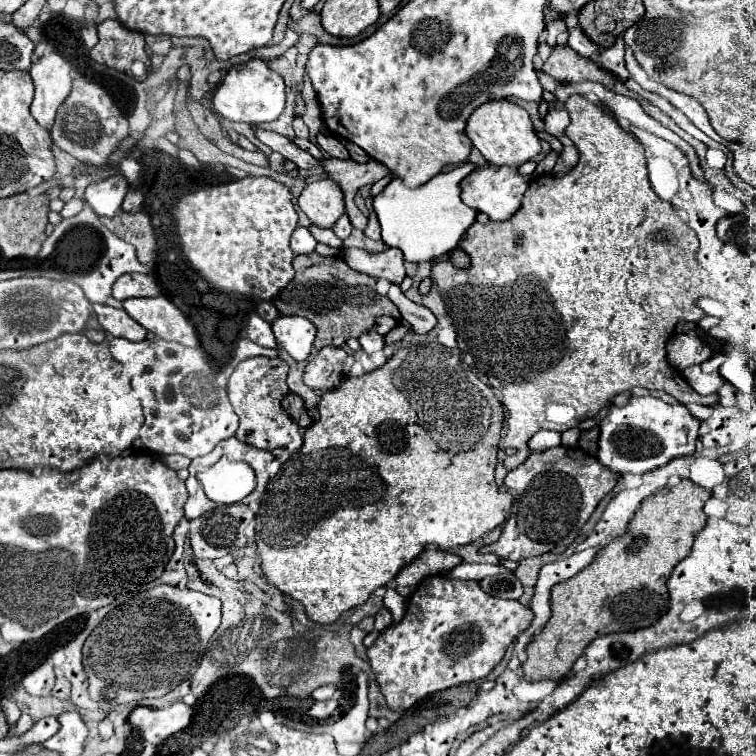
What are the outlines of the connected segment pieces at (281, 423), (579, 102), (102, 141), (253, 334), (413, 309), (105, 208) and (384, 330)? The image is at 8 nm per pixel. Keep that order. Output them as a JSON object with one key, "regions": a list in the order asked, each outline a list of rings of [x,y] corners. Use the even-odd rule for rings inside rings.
{"regions":[[[[251,357],[243,361],[229,379],[227,393],[233,405],[233,411],[239,415],[241,423],[235,433],[237,439],[251,443],[255,447],[263,447],[273,451],[275,457],[291,457],[303,443],[303,429],[293,423],[293,419],[283,411],[281,399],[289,395],[289,387],[285,383],[287,377],[287,363],[283,359],[269,359],[269,357]]],[[[573,95],[567,103],[565,103],[569,115],[571,115],[571,123],[565,129],[565,135],[575,143],[575,147],[579,149],[581,157],[579,163],[575,165],[575,169],[571,173],[567,173],[565,177],[553,177],[553,175],[543,175],[539,179],[531,181],[531,187],[525,193],[525,199],[517,211],[517,215],[511,217],[511,221],[503,221],[503,223],[495,223],[489,221],[487,225],[475,223],[471,227],[471,231],[467,231],[467,239],[463,239],[463,249],[469,253],[471,257],[471,269],[457,269],[453,267],[449,261],[437,261],[431,267],[431,279],[437,283],[441,297],[447,303],[447,313],[451,317],[451,323],[457,329],[457,345],[461,351],[467,351],[475,357],[477,367],[481,369],[481,375],[485,375],[487,383],[493,385],[495,389],[503,391],[503,399],[501,403],[505,405],[505,409],[509,411],[509,419],[507,419],[507,445],[517,449],[515,455],[505,459],[505,469],[511,471],[515,467],[519,467],[521,463],[525,463],[527,455],[529,455],[529,439],[541,431],[541,429],[551,429],[551,431],[567,431],[571,427],[577,427],[581,421],[597,417],[599,411],[611,403],[611,399],[623,391],[631,391],[633,387],[645,387],[649,391],[665,391],[669,395],[673,395],[679,403],[689,405],[689,403],[699,403],[699,405],[717,405],[719,403],[719,395],[699,395],[695,393],[687,381],[683,379],[683,375],[667,363],[667,339],[671,337],[675,325],[681,319],[695,319],[699,321],[701,317],[705,317],[705,311],[697,305],[697,299],[701,297],[713,297],[713,299],[727,299],[731,295],[731,291],[711,291],[711,279],[707,277],[707,273],[703,269],[653,269],[653,251],[667,251],[667,255],[671,255],[671,251],[679,251],[679,255],[683,253],[684,263],[696,263],[696,255],[699,249],[699,239],[691,227],[687,227],[679,215],[675,213],[675,209],[671,207],[671,203],[663,201],[657,197],[657,193],[653,191],[649,177],[647,177],[647,161],[645,161],[645,151],[643,145],[639,141],[635,141],[631,135],[627,135],[619,123],[611,117],[607,117],[605,113],[601,113],[601,109],[587,101],[585,97],[577,97]],[[521,233],[523,235],[523,243],[519,247],[515,247],[513,239],[515,235]]],[[[87,77],[73,79],[73,91],[59,107],[59,115],[51,129],[53,143],[69,155],[73,155],[77,161],[103,167],[109,161],[109,157],[117,151],[117,147],[127,139],[127,135],[129,123],[109,97],[109,93],[101,85],[89,81]]],[[[253,313],[249,317],[249,325],[247,325],[247,337],[263,347],[277,347],[277,339],[271,331],[271,325],[267,321],[263,321],[257,313]]],[[[391,285],[387,297],[397,305],[401,317],[413,327],[415,333],[429,333],[437,325],[435,315],[425,305],[417,305],[411,299],[407,299],[405,293],[399,289],[399,285]]],[[[111,175],[99,183],[93,183],[85,191],[85,201],[99,217],[115,217],[121,211],[123,197],[129,185],[121,175]]],[[[383,315],[383,317],[379,317],[379,319],[375,321],[375,331],[377,331],[379,335],[387,335],[387,333],[389,333],[393,327],[397,327],[397,325],[399,325],[397,319]]]]}

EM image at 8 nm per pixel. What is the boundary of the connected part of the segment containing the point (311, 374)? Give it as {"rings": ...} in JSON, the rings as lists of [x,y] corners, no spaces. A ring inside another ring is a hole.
{"rings":[[[325,347],[306,366],[306,381],[313,390],[331,391],[349,377],[353,363],[353,356],[343,349]]]}

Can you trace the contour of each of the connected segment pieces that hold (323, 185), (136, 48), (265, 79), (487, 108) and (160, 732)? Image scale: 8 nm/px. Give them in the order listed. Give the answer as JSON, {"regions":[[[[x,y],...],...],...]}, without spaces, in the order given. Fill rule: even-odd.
{"regions":[[[[319,179],[307,185],[297,203],[317,227],[333,227],[335,221],[345,213],[343,191],[333,179]]],[[[107,19],[97,25],[99,43],[89,51],[89,57],[95,63],[107,65],[117,71],[129,71],[133,61],[143,61],[151,65],[149,55],[145,53],[145,37],[137,31],[125,29],[119,21]]],[[[259,57],[233,65],[213,93],[213,109],[223,119],[229,119],[229,121],[243,121],[251,125],[263,123],[263,121],[275,121],[285,109],[283,77],[273,69],[269,69],[269,65]]],[[[505,99],[487,101],[479,109],[475,109],[467,121],[467,137],[471,139],[473,147],[477,147],[481,155],[495,167],[519,167],[531,161],[541,151],[539,137],[533,129],[529,113],[523,107]]],[[[177,701],[165,709],[137,707],[129,715],[129,723],[139,729],[141,739],[153,745],[163,743],[177,731],[183,731],[191,721],[191,707],[183,701]]]]}

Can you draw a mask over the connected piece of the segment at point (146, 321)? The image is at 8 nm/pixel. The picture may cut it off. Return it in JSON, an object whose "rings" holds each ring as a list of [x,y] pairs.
{"rings":[[[163,295],[151,299],[127,299],[125,311],[159,339],[175,341],[185,347],[199,347],[197,333],[187,317]]]}

